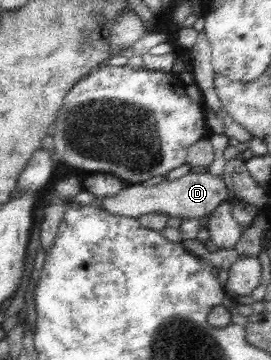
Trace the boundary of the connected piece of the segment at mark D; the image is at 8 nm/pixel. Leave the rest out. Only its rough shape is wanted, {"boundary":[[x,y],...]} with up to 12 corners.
{"boundary":[[188,172],[96,201],[118,216],[209,215],[228,198],[223,175]]}

